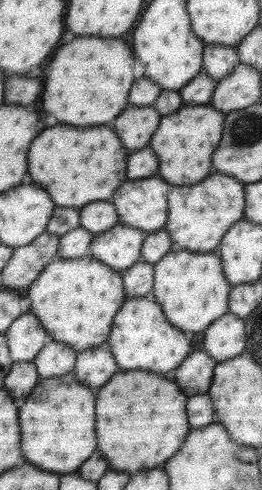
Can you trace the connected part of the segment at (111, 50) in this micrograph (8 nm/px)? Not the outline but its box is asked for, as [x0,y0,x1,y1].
[43,38,136,126]

